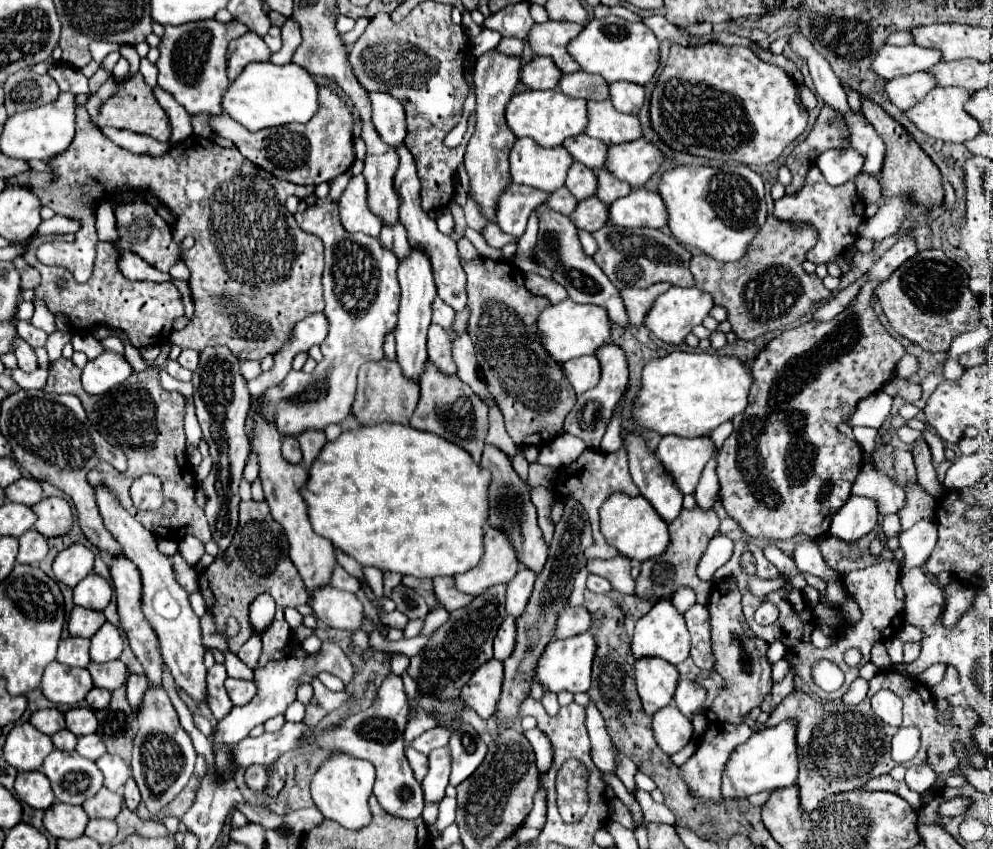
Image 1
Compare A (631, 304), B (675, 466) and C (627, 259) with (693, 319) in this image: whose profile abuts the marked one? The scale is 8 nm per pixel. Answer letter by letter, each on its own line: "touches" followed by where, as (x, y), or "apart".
A: touches (652, 302)
B: apart
C: touches (683, 286)

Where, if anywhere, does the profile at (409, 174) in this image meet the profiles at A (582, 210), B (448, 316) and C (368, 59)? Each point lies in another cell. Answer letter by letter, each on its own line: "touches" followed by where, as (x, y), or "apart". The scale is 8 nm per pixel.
A: apart
B: touches (446, 303)
C: touches (417, 176)

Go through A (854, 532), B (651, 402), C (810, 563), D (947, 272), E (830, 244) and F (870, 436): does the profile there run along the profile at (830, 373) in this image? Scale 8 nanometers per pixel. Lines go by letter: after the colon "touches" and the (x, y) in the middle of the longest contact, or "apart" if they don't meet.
A: touches (835, 513)
B: touches (748, 395)
C: touches (808, 538)
D: touches (892, 273)
E: apart
F: touches (859, 445)

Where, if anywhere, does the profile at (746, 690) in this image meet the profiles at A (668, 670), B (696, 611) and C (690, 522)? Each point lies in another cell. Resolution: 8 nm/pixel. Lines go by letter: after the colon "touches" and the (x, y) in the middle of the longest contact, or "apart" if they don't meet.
A: apart
B: touches (710, 636)
C: touches (709, 596)

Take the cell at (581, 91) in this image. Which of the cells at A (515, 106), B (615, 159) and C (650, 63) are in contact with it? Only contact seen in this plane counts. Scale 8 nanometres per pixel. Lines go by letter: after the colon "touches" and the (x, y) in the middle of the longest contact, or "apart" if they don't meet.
A: touches (570, 96)
B: apart
C: touches (595, 74)

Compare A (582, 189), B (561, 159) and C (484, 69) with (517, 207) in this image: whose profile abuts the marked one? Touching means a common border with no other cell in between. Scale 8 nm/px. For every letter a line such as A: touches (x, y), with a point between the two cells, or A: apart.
A: apart
B: touches (531, 187)
C: touches (497, 201)

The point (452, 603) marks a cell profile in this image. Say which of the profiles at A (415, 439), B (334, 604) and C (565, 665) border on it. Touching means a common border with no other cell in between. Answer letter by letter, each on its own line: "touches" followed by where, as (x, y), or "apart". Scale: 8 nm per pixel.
A: touches (442, 575)
B: apart
C: apart

